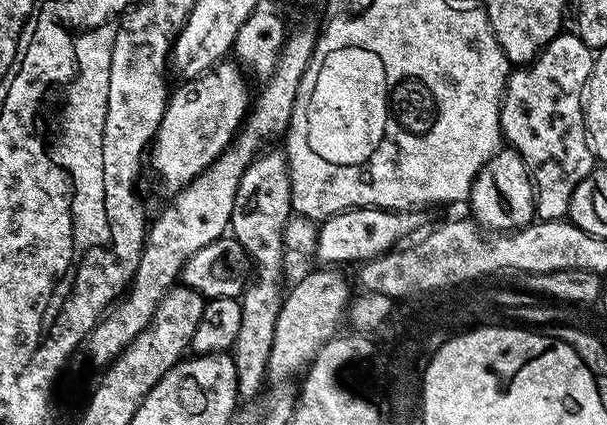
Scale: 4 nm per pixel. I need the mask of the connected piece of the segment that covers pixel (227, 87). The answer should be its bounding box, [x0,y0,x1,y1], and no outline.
[150,60,250,192]

